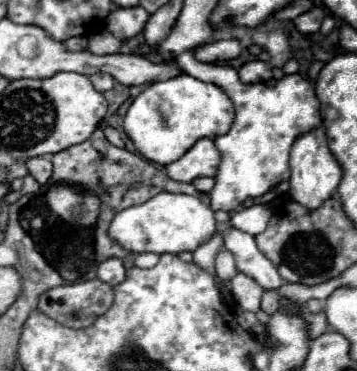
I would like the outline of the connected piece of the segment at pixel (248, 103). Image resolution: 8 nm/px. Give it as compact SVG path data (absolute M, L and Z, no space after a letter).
M193 52L179 54L175 62L185 74L219 86L235 106L231 130L215 140L215 146L221 152L221 164L215 176L215 186L209 192L211 208L233 212L247 198L259 198L273 190L279 182L289 180L289 152L293 142L299 136L323 126L313 84L301 74L285 76L275 86L243 84L233 66L197 62Z

